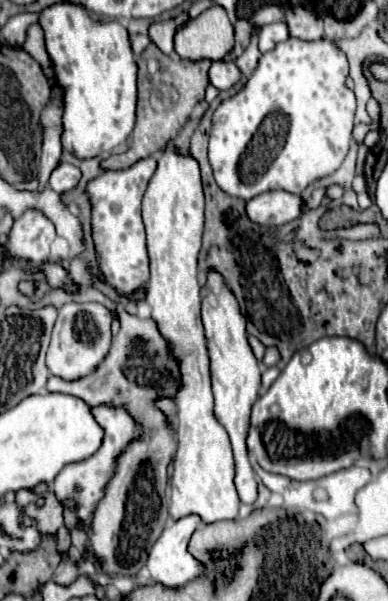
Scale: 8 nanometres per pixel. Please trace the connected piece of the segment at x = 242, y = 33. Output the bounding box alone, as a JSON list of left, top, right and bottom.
[228,19,260,61]

